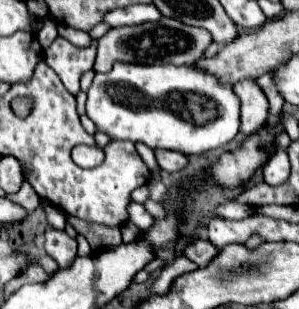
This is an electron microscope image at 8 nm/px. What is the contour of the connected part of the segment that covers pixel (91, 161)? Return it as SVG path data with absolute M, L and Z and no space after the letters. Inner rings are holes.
M95 135L95 145L89 147L89 145L77 145L73 149L73 161L79 165L79 167L85 167L85 169L91 169L91 167L97 167L103 163L105 159L105 153L103 153L103 147L109 143L109 137L105 135Z

